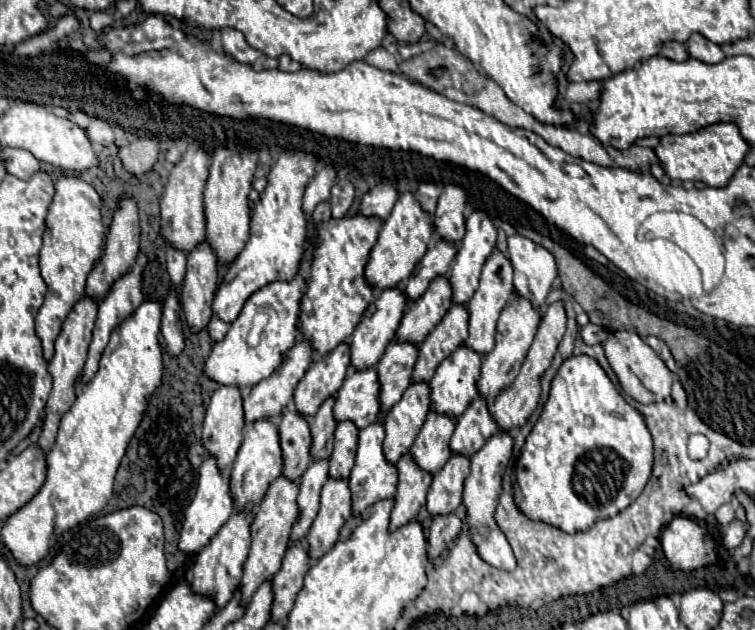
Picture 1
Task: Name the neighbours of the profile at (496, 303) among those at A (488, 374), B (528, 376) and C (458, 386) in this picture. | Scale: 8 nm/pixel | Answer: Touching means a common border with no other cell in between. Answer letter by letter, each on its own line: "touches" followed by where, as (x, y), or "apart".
A: touches (496, 326)
B: apart
C: touches (472, 349)

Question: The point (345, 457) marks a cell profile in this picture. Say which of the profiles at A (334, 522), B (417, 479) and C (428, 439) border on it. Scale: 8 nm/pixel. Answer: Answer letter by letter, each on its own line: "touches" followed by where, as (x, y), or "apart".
A: touches (338, 477)
B: apart
C: apart

